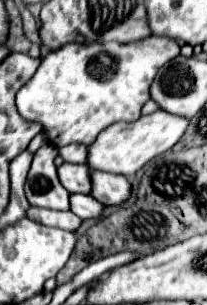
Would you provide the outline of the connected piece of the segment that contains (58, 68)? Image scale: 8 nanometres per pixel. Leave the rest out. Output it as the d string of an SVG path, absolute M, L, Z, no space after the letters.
M150 35L132 43L68 43L44 57L34 77L18 91L18 111L26 119L42 123L50 143L56 147L64 147L70 143L92 145L98 133L108 125L116 121L136 121L140 117L142 105L150 99L150 85L154 81L154 75L166 61L174 59L178 53L178 41L158 35Z

